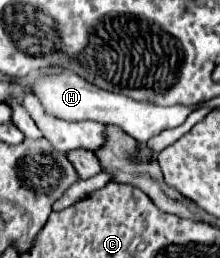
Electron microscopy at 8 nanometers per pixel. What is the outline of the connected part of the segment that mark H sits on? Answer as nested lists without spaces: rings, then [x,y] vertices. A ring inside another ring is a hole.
[[[65,71],[61,75],[37,75],[33,79],[33,93],[41,99],[41,105],[49,113],[53,113],[53,115],[57,115],[61,119],[69,119],[69,121],[91,119],[91,121],[117,125],[125,133],[135,137],[139,143],[147,143],[151,137],[159,135],[163,129],[179,127],[181,123],[185,123],[189,113],[199,109],[199,105],[161,107],[161,105],[155,105],[155,103],[149,103],[149,101],[135,101],[131,97],[99,89],[99,87],[95,87],[89,81],[85,81],[83,77],[79,77],[73,71]]]

